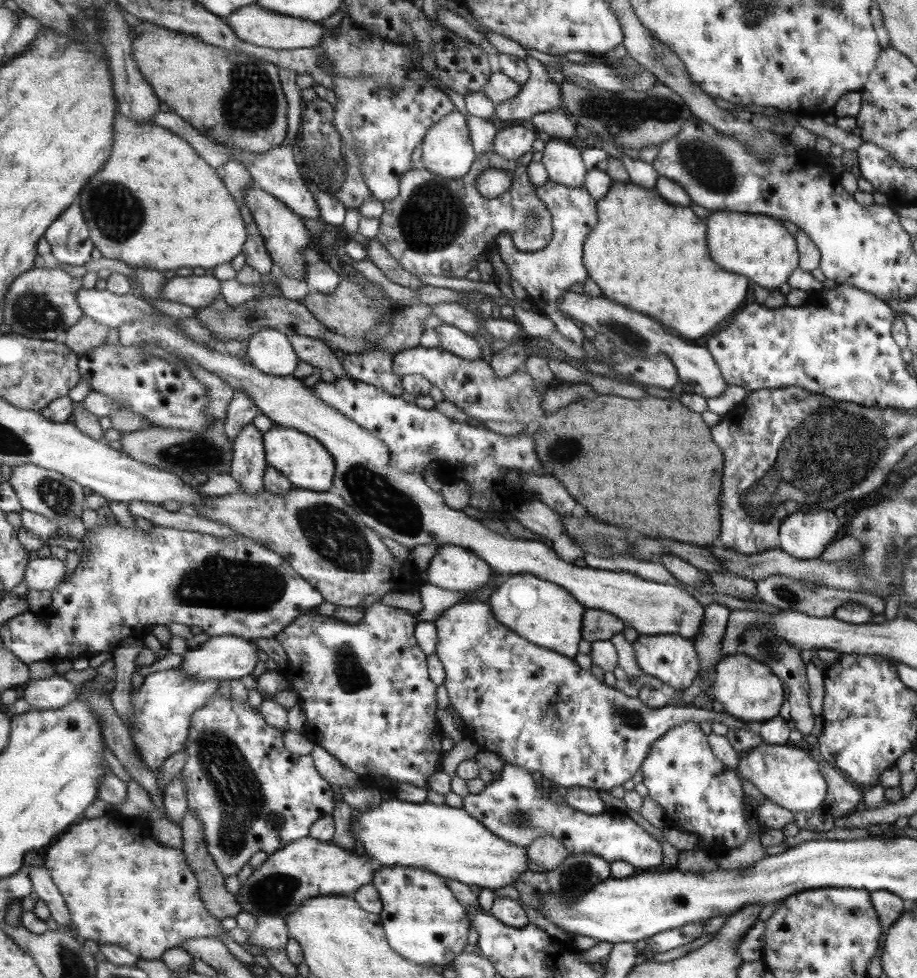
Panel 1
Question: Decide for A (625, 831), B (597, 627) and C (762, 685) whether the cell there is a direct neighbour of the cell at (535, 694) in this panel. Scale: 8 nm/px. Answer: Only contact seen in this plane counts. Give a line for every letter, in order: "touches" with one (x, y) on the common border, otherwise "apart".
A: touches (515, 764)
B: apart
C: touches (739, 719)

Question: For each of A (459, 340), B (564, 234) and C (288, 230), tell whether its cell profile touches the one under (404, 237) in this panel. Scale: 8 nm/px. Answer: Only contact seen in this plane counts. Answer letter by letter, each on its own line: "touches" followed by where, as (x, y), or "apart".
A: apart
B: touches (549, 221)
C: apart

